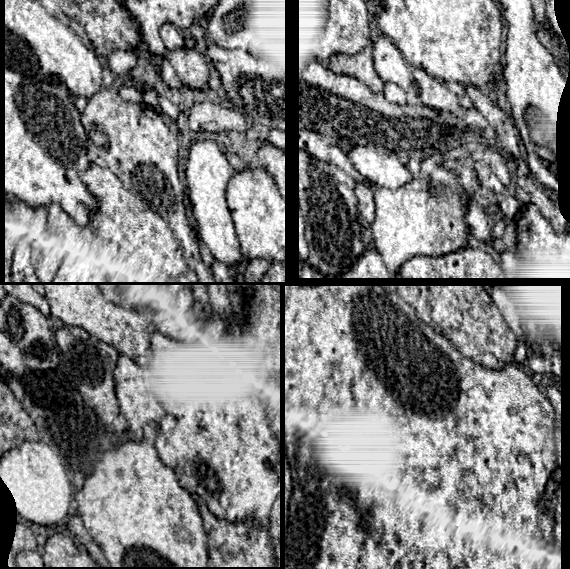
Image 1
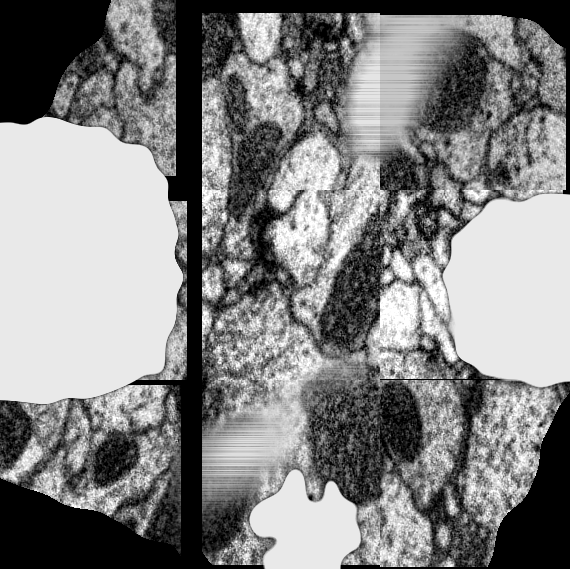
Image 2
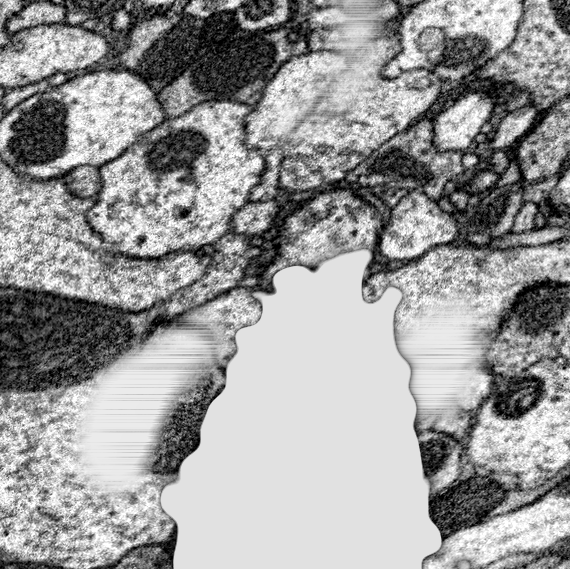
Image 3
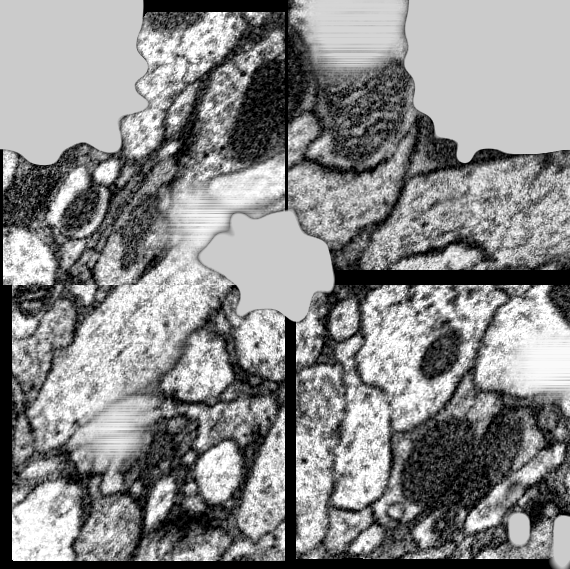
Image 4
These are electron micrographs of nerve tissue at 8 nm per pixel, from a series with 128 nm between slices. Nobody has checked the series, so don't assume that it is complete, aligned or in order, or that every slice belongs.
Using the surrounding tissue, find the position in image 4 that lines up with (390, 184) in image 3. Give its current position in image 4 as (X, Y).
(251, 397)

